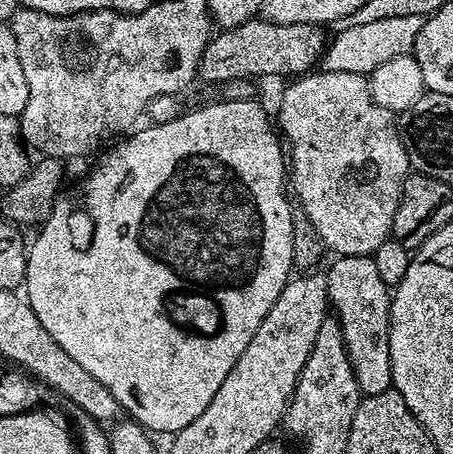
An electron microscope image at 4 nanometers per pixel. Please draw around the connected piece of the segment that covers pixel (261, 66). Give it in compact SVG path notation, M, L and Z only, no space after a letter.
M264 19L244 21L234 29L221 29L217 34L210 36L207 47L199 59L197 76L203 82L217 81L240 81L245 78L258 79L257 77L285 77L292 78L294 75L305 75L310 72L322 60L327 46L326 30L319 25L308 25L307 23L271 23Z

